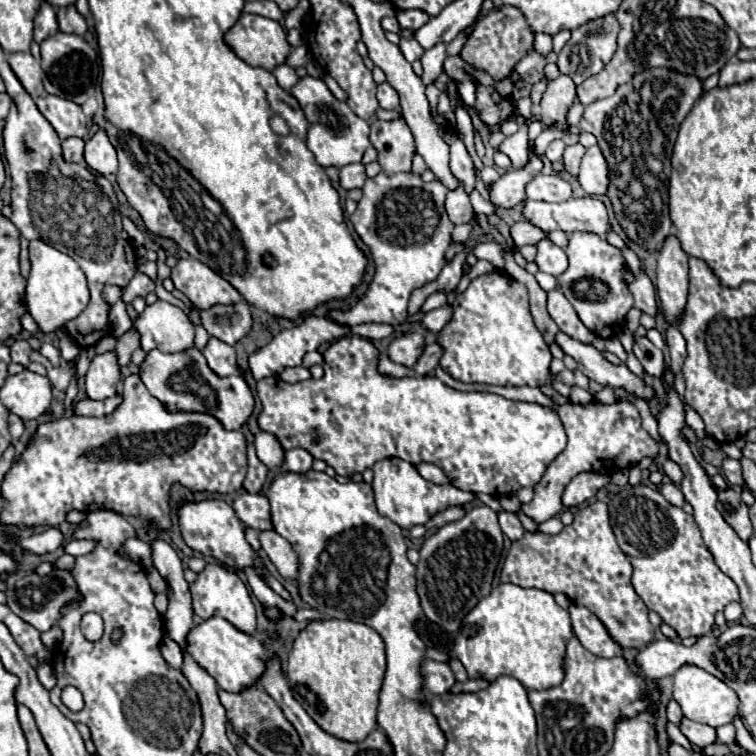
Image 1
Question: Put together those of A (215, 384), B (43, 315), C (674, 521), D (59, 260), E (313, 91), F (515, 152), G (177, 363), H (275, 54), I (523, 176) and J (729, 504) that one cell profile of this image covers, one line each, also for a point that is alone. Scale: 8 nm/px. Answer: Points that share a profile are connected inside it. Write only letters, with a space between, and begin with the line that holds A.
A G
B D
C
E
F
H
I
J

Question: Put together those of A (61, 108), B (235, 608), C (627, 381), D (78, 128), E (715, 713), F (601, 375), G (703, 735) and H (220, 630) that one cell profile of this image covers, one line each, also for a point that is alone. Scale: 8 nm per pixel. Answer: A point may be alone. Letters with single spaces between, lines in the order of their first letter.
A D
B
C F
E
G
H

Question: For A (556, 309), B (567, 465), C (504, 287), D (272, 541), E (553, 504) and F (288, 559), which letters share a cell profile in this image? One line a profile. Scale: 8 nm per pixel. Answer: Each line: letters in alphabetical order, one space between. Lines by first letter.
A
B E
C
D F

